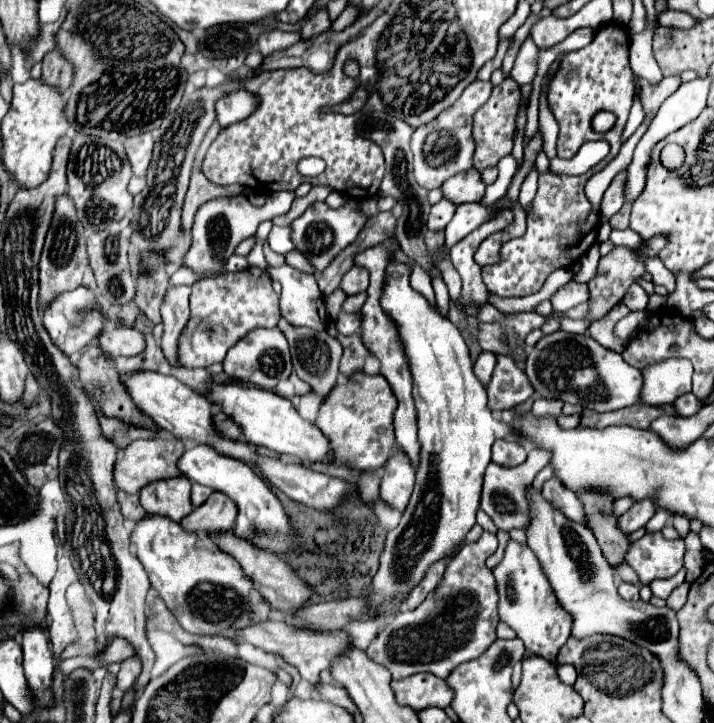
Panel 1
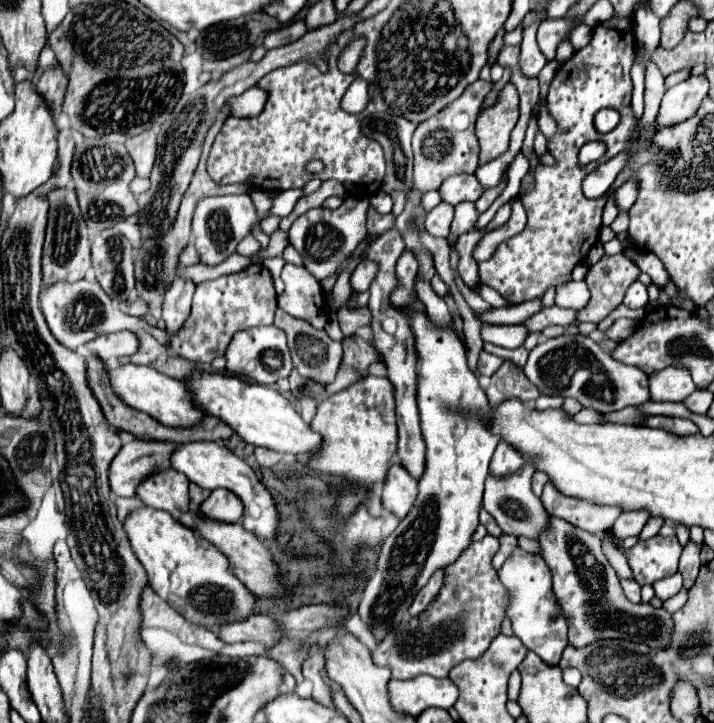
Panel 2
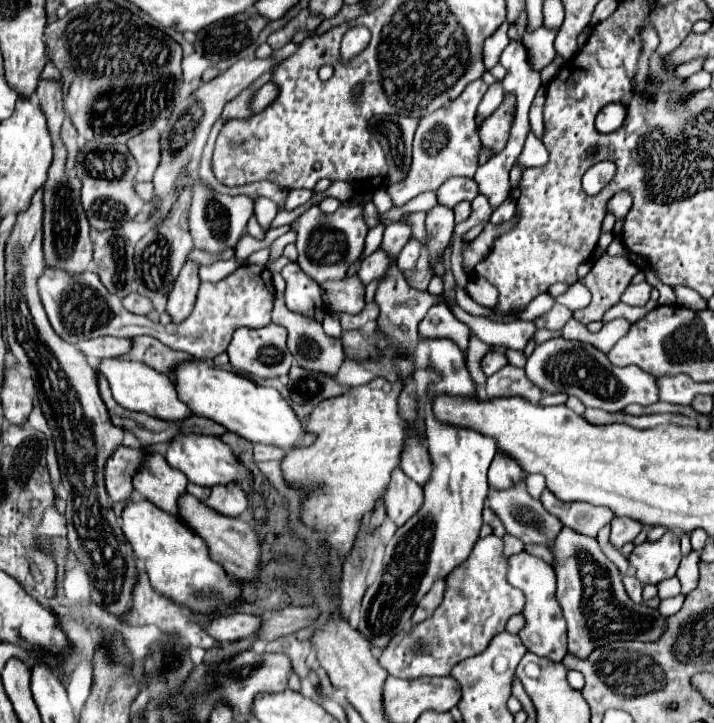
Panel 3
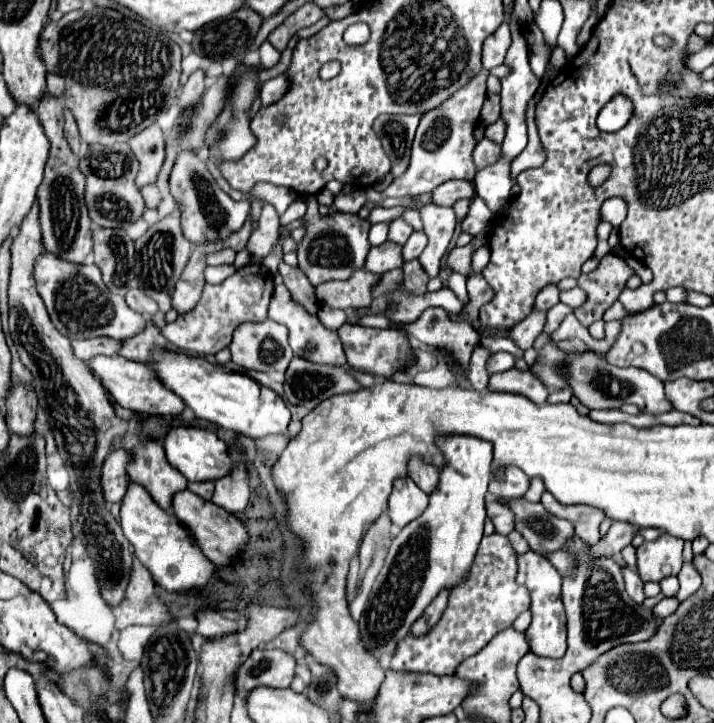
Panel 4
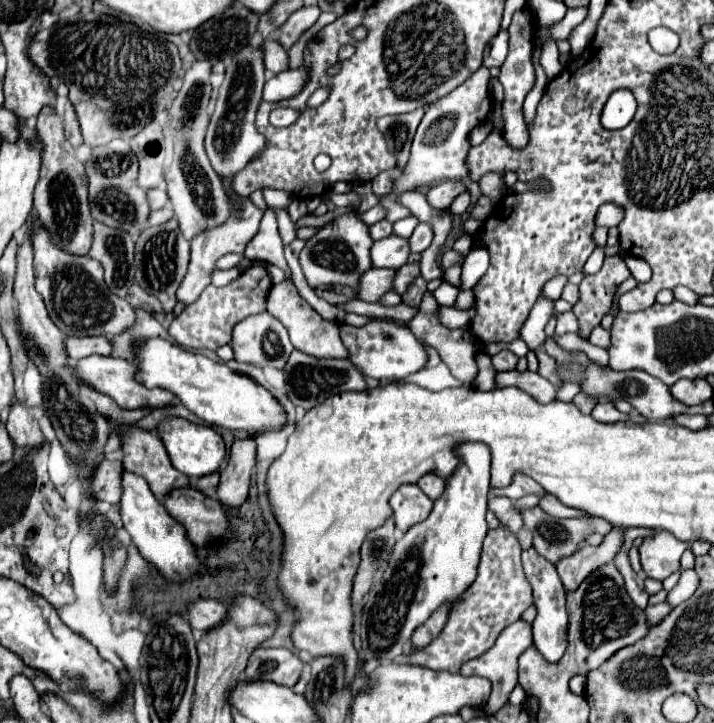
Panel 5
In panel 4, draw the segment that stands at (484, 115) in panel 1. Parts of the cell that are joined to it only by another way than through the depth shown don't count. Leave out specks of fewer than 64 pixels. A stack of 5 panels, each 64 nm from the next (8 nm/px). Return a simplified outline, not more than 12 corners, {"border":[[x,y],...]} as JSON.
{"border":[[502,118],[486,126],[484,138],[494,144],[504,142],[506,124]]}

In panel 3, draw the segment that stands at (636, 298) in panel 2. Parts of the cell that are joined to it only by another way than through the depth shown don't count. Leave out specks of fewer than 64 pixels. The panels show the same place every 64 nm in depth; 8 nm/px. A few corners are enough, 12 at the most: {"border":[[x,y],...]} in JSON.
{"border":[[648,283],[630,284],[622,294],[628,306],[644,306],[652,289]]}

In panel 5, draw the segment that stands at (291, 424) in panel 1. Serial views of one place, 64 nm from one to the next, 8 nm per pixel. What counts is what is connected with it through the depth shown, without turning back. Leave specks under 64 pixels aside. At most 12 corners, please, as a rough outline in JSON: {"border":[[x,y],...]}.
{"border":[[168,340],[140,346],[138,378],[208,424],[284,428],[264,386]]}

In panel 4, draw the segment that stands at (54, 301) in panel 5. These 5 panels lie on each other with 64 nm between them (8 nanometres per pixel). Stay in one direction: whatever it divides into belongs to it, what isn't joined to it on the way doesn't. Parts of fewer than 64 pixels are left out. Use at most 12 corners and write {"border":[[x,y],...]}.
{"border":[[44,252],[34,278],[70,340],[126,340],[148,326],[94,264]]}

